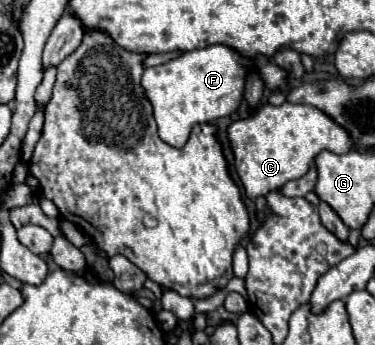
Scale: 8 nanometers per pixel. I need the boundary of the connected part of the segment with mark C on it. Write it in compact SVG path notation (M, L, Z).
M265 103L251 117L235 121L227 133L235 153L235 167L249 199L281 189L291 179L301 179L323 149L333 153L349 153L355 149L351 135L329 115L311 105L283 103L273 107Z

